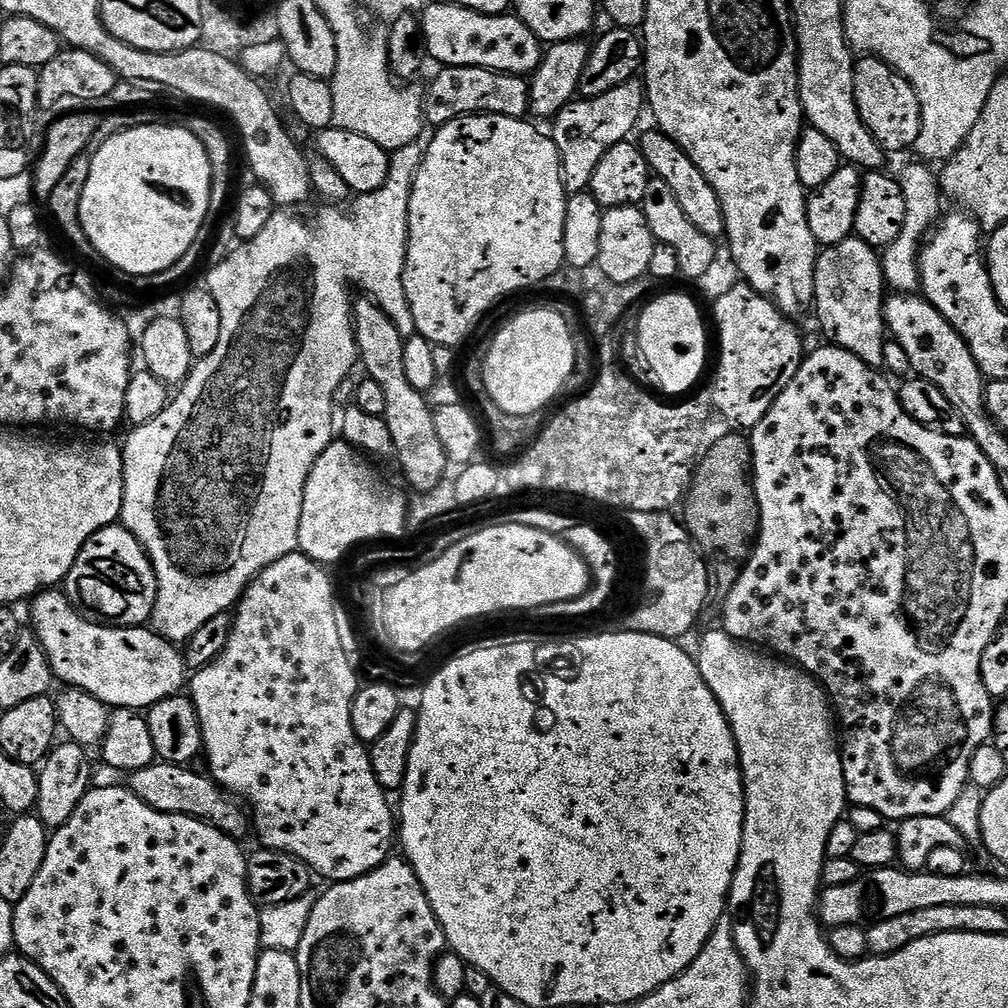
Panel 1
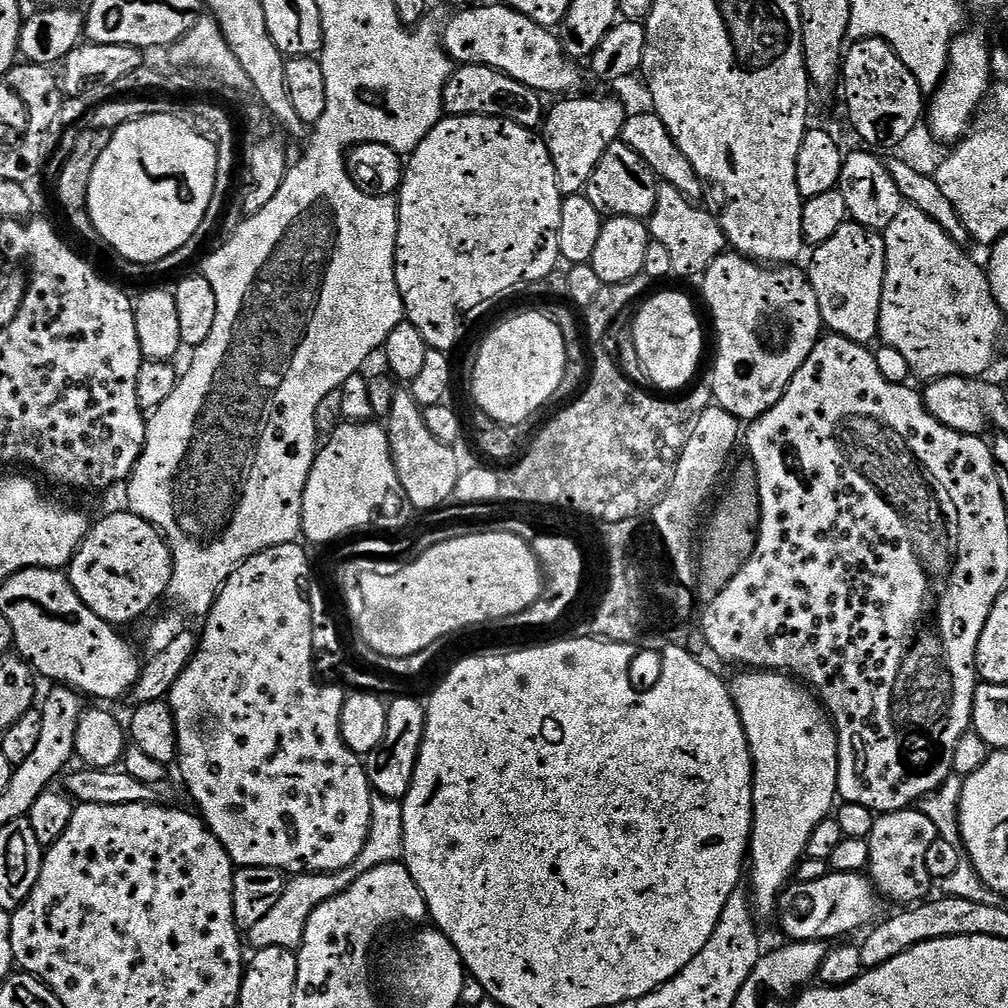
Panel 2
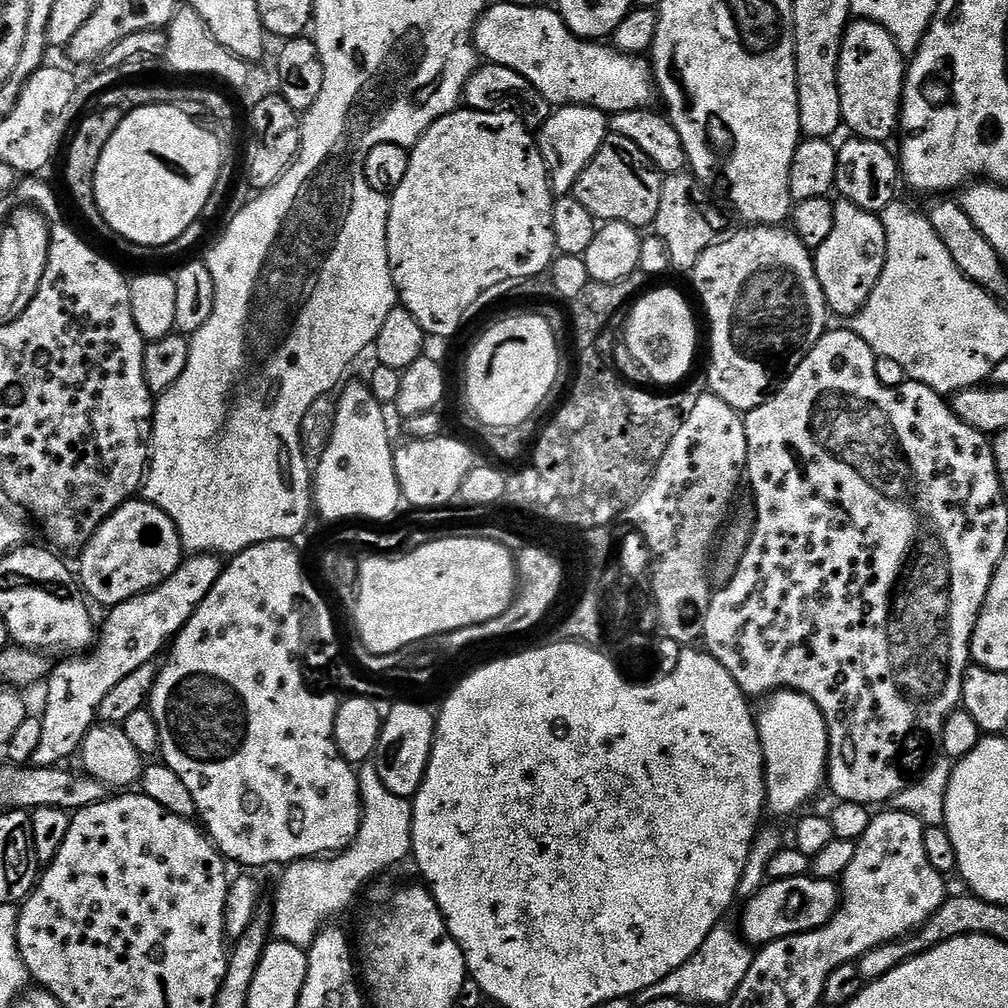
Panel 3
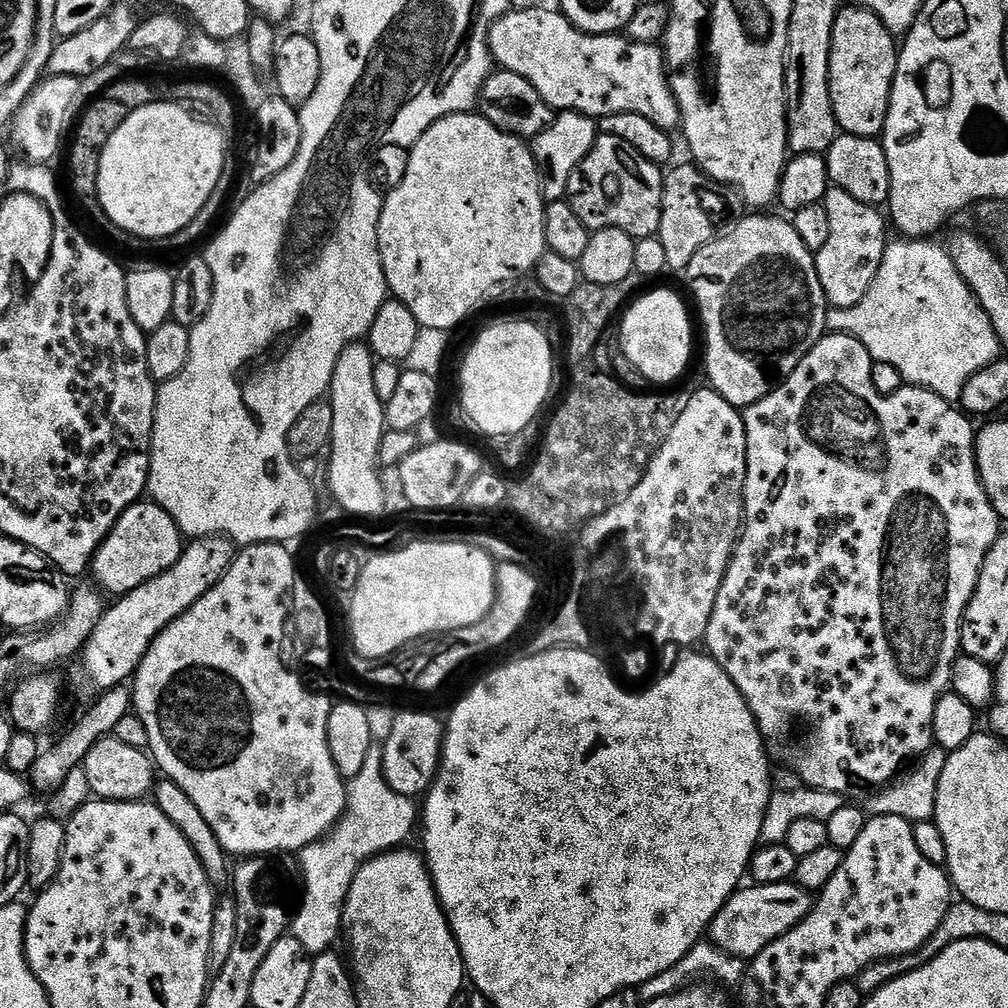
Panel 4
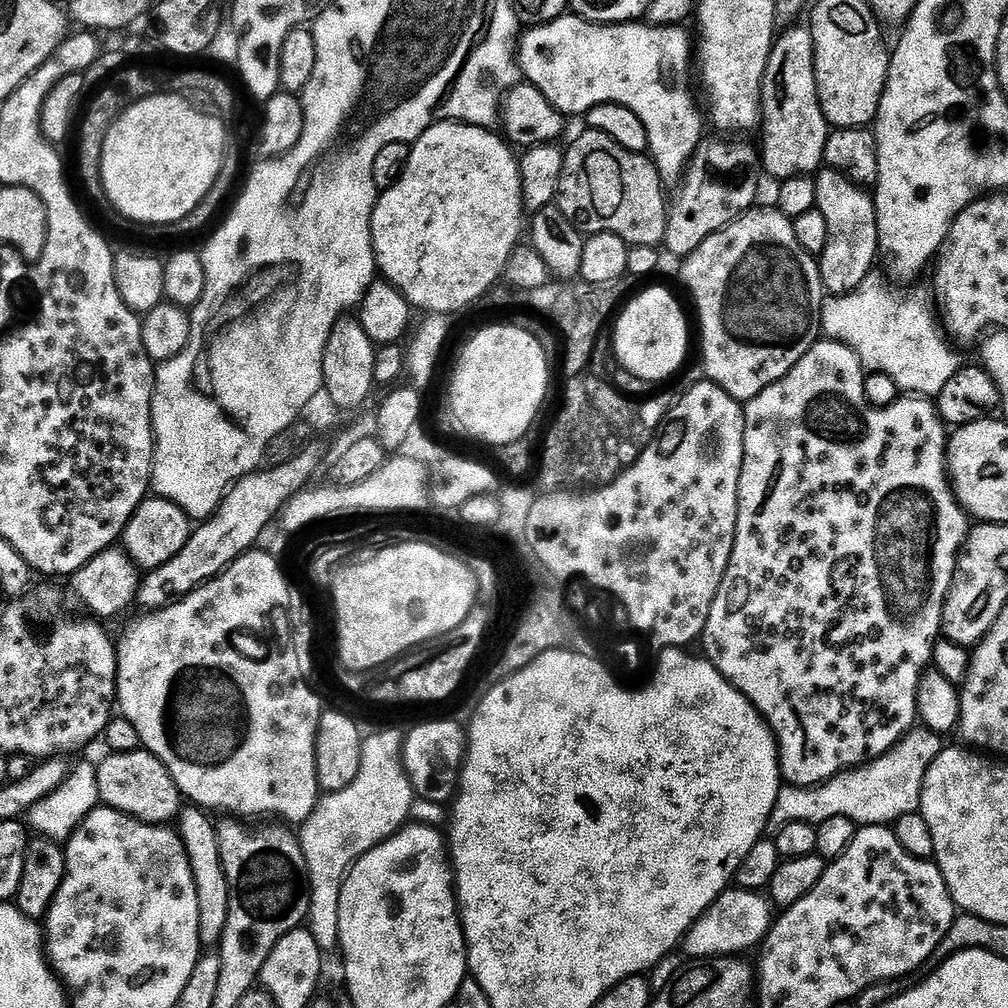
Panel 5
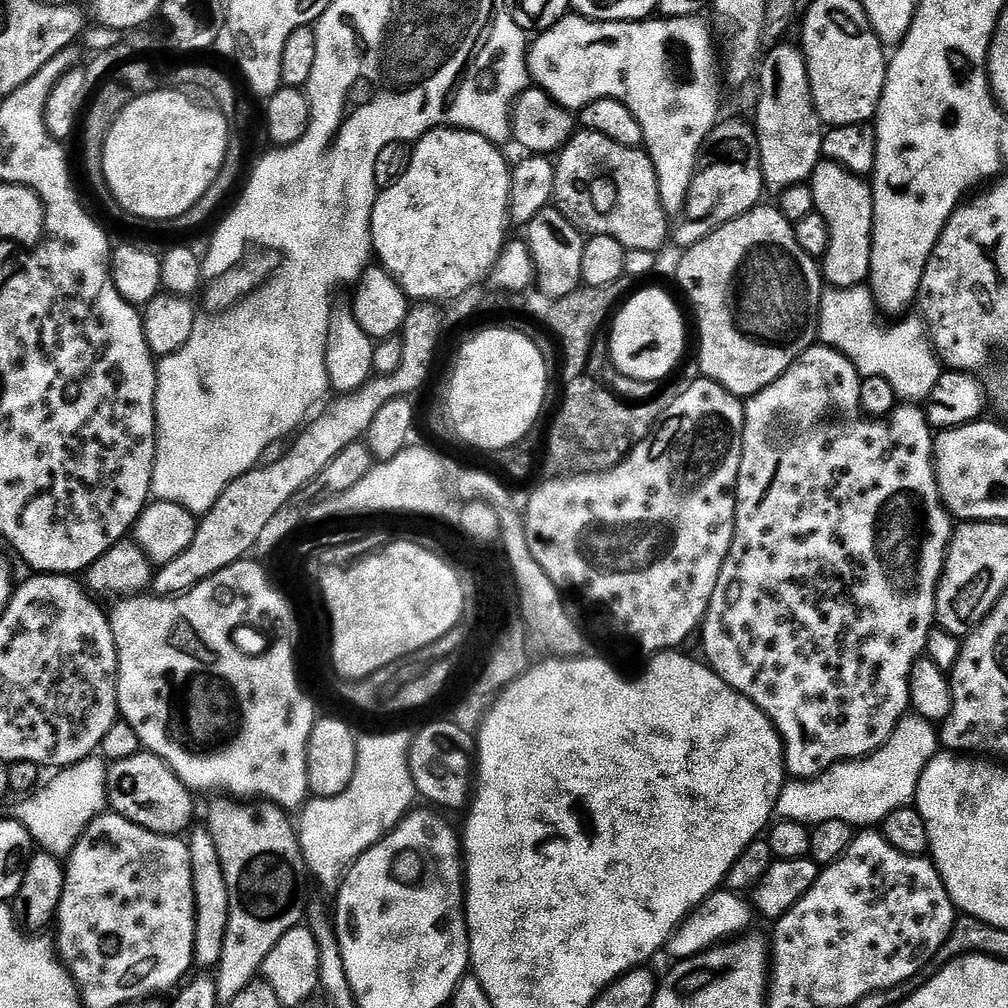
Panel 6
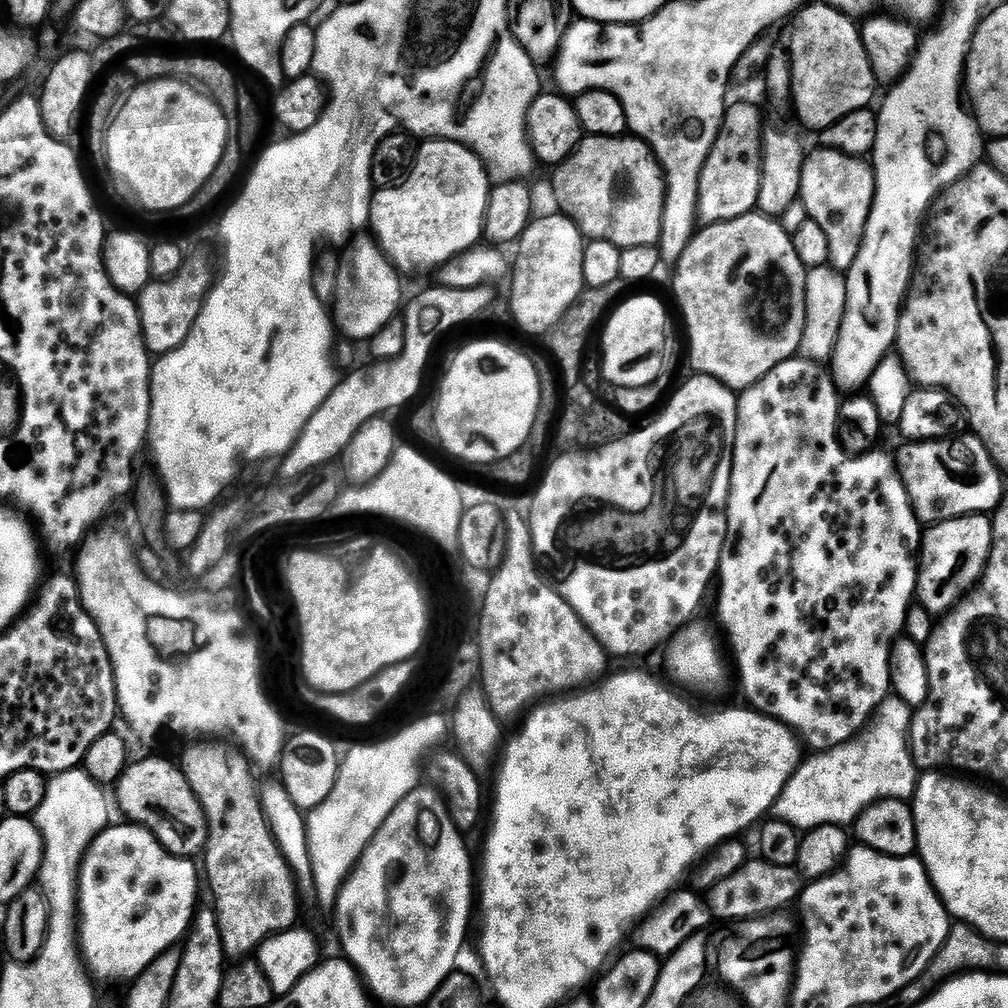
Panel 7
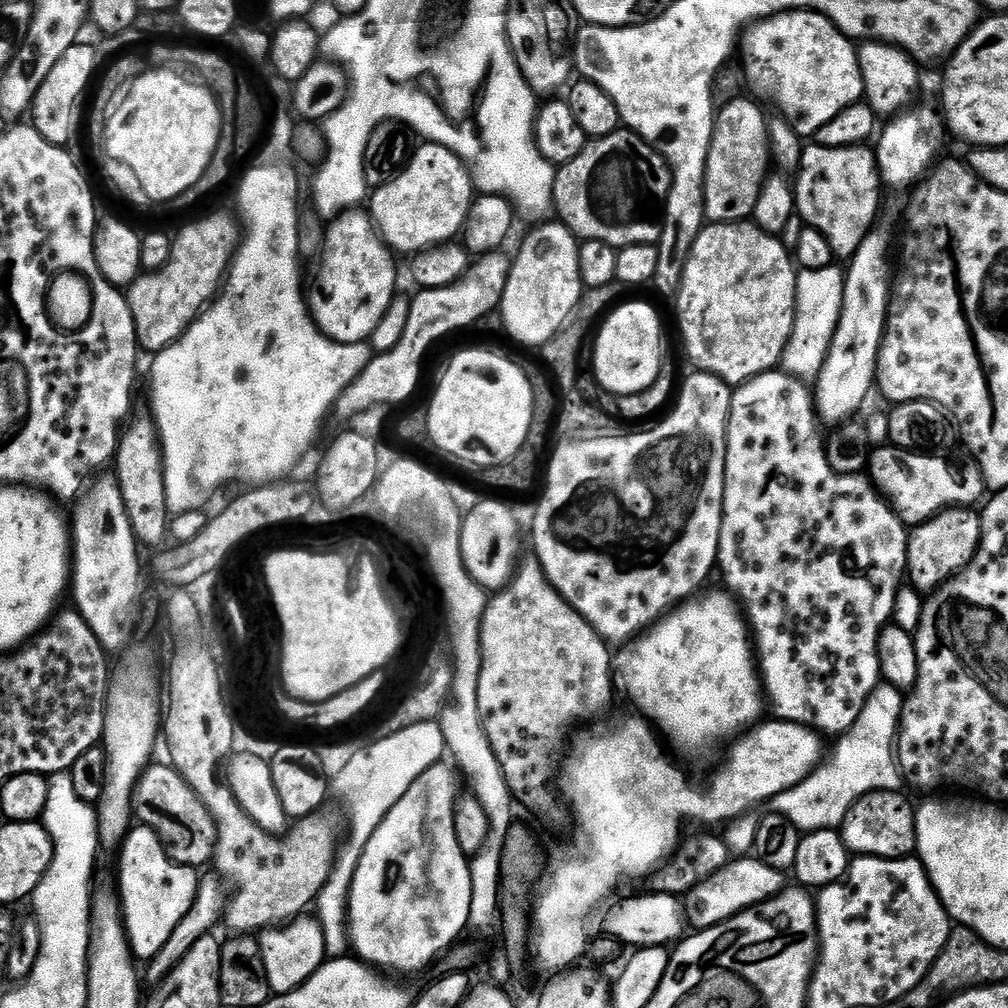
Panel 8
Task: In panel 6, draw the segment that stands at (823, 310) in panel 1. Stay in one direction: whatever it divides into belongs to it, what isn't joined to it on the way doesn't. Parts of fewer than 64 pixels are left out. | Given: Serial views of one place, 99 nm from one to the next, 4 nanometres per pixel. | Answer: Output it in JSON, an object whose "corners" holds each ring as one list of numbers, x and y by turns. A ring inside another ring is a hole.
{"corners":[[821,162,812,172,810,187,815,212,826,218,826,226,830,230,828,253,822,257,823,279,833,288,863,285,868,277,868,263,872,253,874,202,871,183,848,172,840,164]]}

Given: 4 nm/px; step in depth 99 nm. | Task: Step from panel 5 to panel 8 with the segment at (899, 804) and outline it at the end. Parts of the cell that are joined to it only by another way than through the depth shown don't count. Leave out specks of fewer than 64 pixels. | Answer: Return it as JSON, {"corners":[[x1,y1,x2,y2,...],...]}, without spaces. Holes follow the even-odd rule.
{"corners":[[883,682,877,684,870,698,862,706,862,714,858,714,858,722,854,722,854,726,850,726,850,730,835,741,837,744,832,757,829,760,827,757,823,762,817,764,804,780,772,797,771,811,794,822,794,826,804,834,828,829,836,830,843,825,848,811,866,794,897,791,901,787,900,780,902,784,902,773,898,763,898,729,900,715,904,713,905,699,905,693,895,688,894,685]]}

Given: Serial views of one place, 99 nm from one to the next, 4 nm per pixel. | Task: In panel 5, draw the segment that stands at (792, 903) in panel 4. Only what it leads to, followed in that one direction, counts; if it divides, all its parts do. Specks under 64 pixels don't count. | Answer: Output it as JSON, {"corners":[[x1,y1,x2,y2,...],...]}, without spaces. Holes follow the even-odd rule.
{"corners":[[739,886,729,887,712,905,694,922,688,935,684,937,683,951,696,956,697,961,709,958,736,958,740,952,748,952,752,947,763,945,764,938,774,923,773,905,767,895,751,892]]}

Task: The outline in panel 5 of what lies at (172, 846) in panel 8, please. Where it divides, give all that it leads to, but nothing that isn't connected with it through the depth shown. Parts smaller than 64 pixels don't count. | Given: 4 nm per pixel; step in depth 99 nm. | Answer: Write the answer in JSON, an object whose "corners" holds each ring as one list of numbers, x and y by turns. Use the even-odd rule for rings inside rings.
{"corners":[[147,750,114,752,105,757,96,764,96,773,100,798,107,807,125,812,143,824,164,826,179,817,182,811,180,788,160,759]]}

